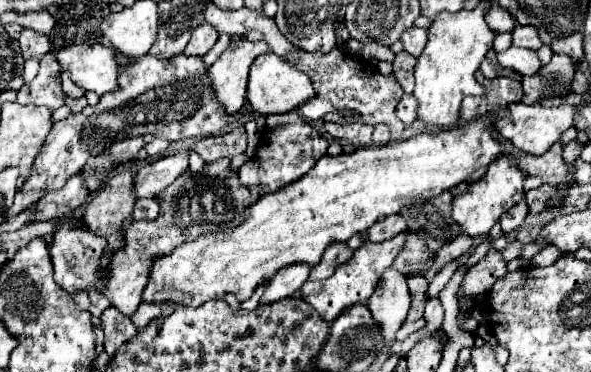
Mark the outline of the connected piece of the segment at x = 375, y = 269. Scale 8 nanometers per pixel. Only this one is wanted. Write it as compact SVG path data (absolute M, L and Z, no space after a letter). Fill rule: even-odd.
M401 233L389 241L383 241L383 243L367 243L363 247L359 247L353 253L353 257L347 263L339 265L329 279L307 281L301 287L301 297L305 301L309 301L325 321L333 321L337 315L341 315L353 303L361 303L361 301L367 301L371 297L377 281L381 279L381 273L391 267L393 259L401 251L403 243L405 243L405 233Z

